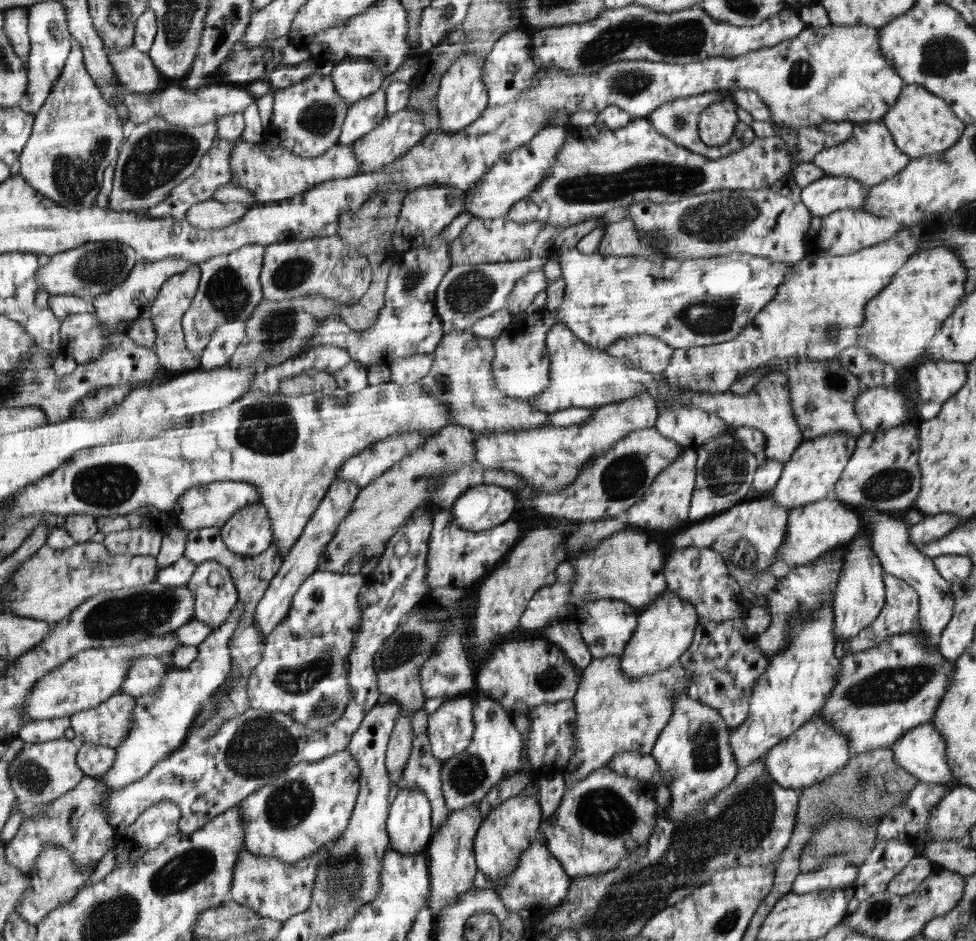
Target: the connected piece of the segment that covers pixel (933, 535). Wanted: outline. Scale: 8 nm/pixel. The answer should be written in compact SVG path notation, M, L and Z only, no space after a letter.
M954 514L927 516L920 523L909 527L909 540L919 550L922 545L946 536L959 524L959 517Z

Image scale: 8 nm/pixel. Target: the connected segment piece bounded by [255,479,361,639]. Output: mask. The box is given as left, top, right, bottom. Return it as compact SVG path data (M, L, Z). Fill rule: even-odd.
M337 479L323 496L323 501L316 508L315 515L311 517L303 534L295 546L289 550L289 554L283 560L283 566L279 568L278 574L271 580L270 586L266 590L263 598L255 608L255 625L259 628L262 638L266 638L274 627L288 614L293 596L299 586L314 572L317 571L322 551L329 545L334 538L336 529L346 516L352 511L354 501L359 495L360 487L349 480Z

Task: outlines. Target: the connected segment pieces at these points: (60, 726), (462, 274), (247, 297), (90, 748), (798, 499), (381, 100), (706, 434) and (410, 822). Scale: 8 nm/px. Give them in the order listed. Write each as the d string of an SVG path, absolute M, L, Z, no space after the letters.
M69 717L36 719L28 722L18 733L26 744L40 744L49 740L64 739L68 728L71 728Z
M540 256L524 261L451 266L439 284L438 294L435 296L436 312L443 321L443 334L470 330L477 320L504 308L516 281L530 271L543 270L543 264L548 259L550 257Z
M247 244L238 250L204 259L199 263L202 278L199 280L199 290L192 299L183 316L183 332L186 334L186 345L199 360L204 347L211 342L215 331L223 324L232 320L247 321L251 312L262 302L263 289L261 273L263 259L266 258L266 247L262 244Z
M88 744L80 748L77 764L84 774L91 777L104 776L115 761L115 748L101 744Z
M829 433L817 437L814 441L802 442L802 445L792 453L791 459L785 462L775 487L768 492L776 501L776 505L790 512L794 508L832 497L834 487L854 453L857 440L856 437L850 437L846 433Z
M378 89L374 94L349 105L339 144L352 145L368 131L374 130L384 117L388 117L385 104L385 90Z
M672 407L661 410L655 428L684 448L698 448L730 432L730 426L713 413L696 408Z
M414 787L398 790L391 806L388 832L392 849L400 854L427 854L434 834L432 804L427 794Z

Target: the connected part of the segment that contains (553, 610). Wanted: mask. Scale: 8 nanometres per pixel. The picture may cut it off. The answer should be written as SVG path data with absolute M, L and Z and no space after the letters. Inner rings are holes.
M569 560L560 563L555 570L556 580L547 587L539 588L528 601L519 626L526 630L546 627L551 618L561 618L567 612L571 595L571 580L576 569Z

